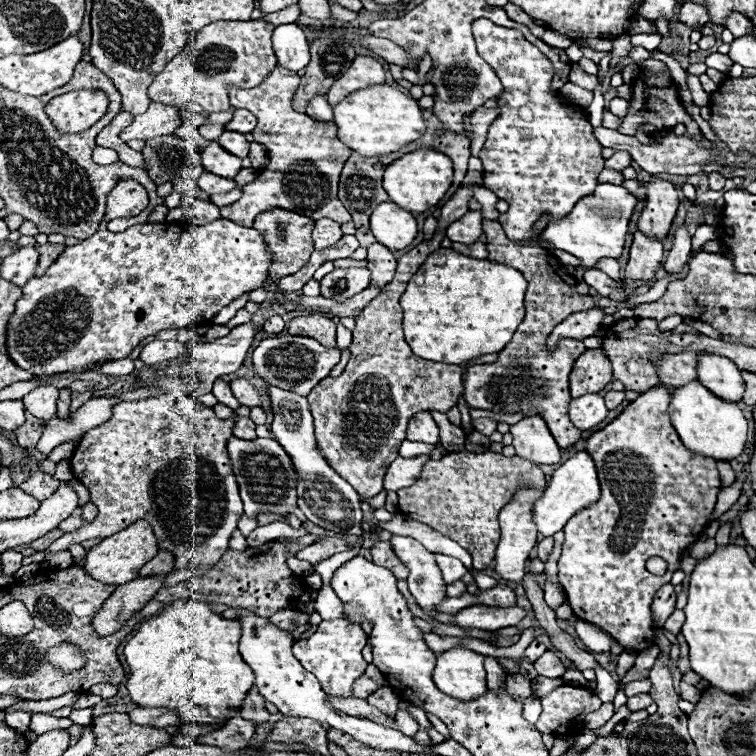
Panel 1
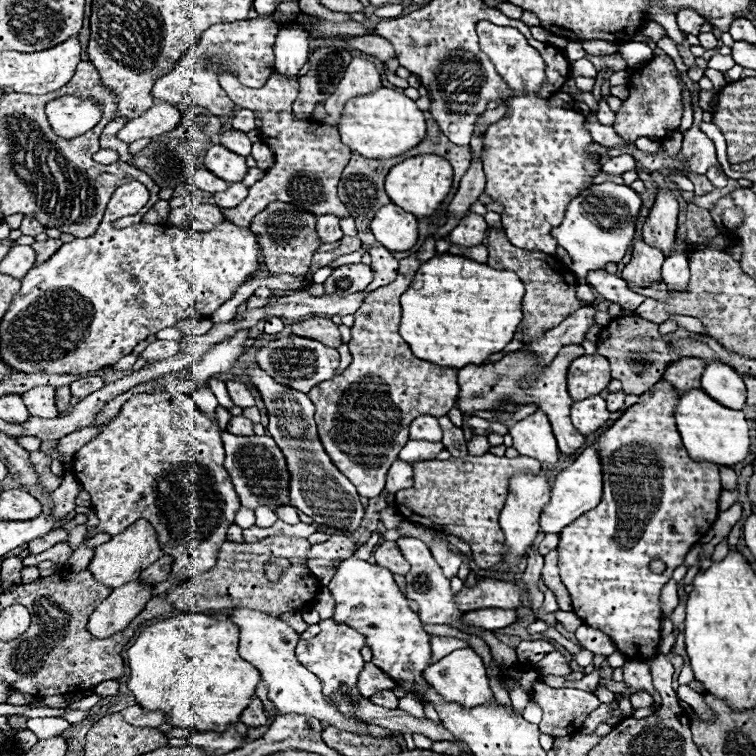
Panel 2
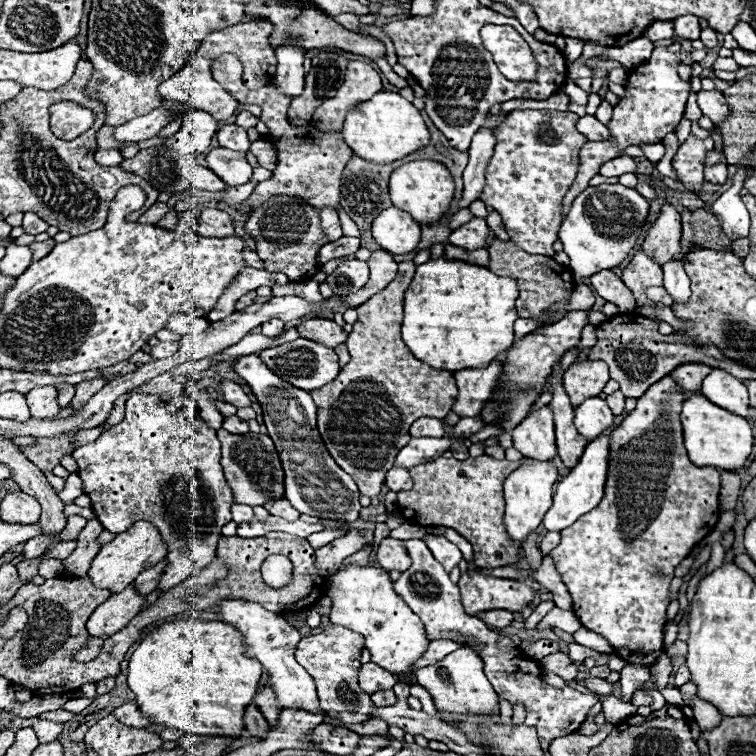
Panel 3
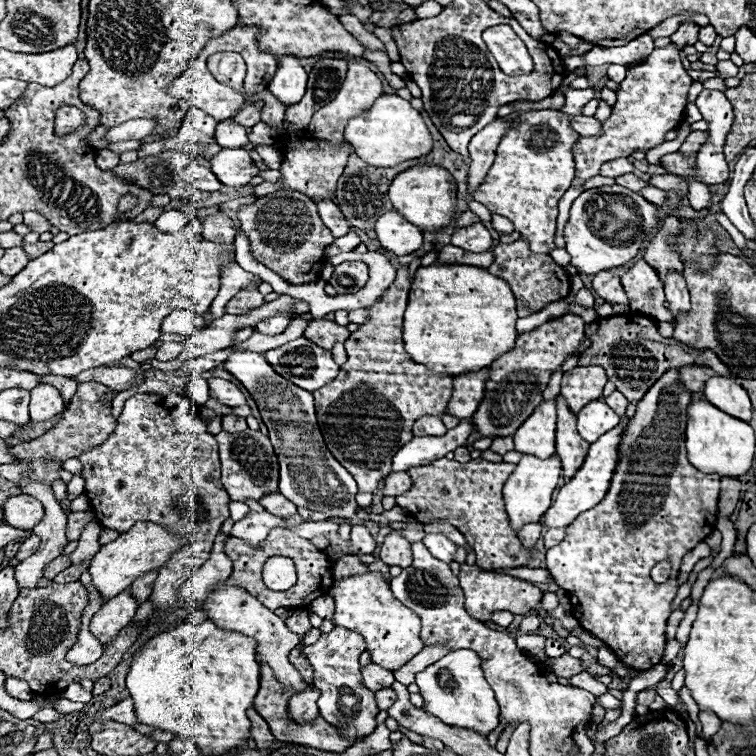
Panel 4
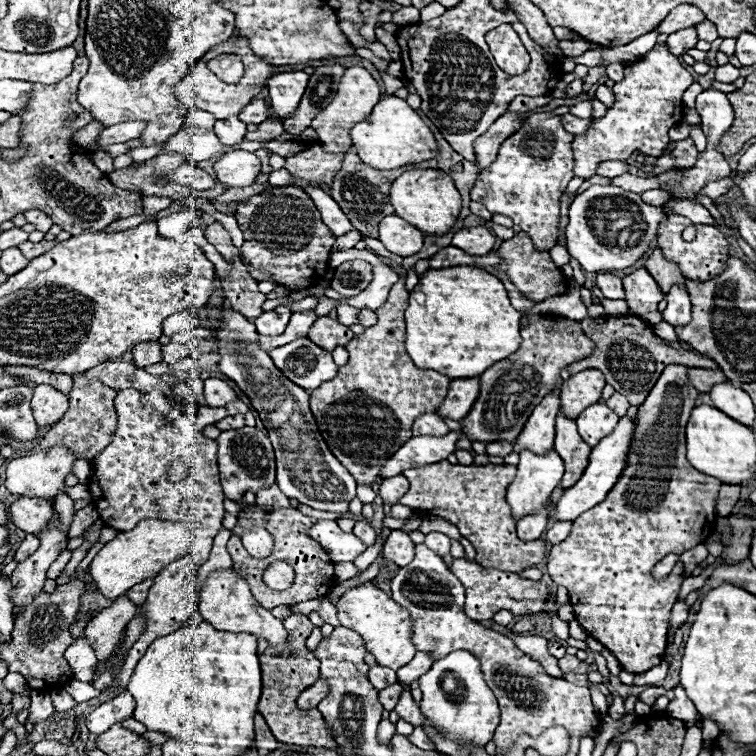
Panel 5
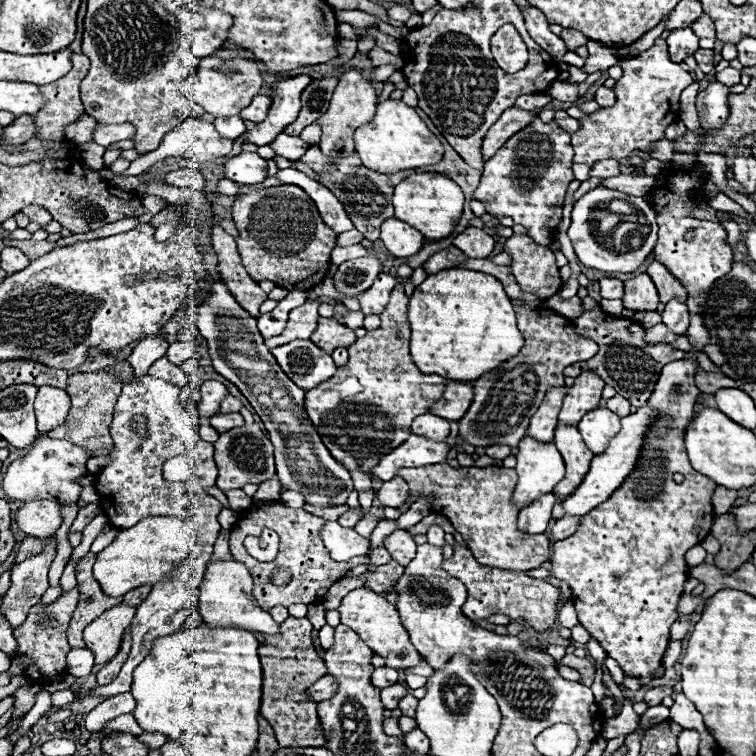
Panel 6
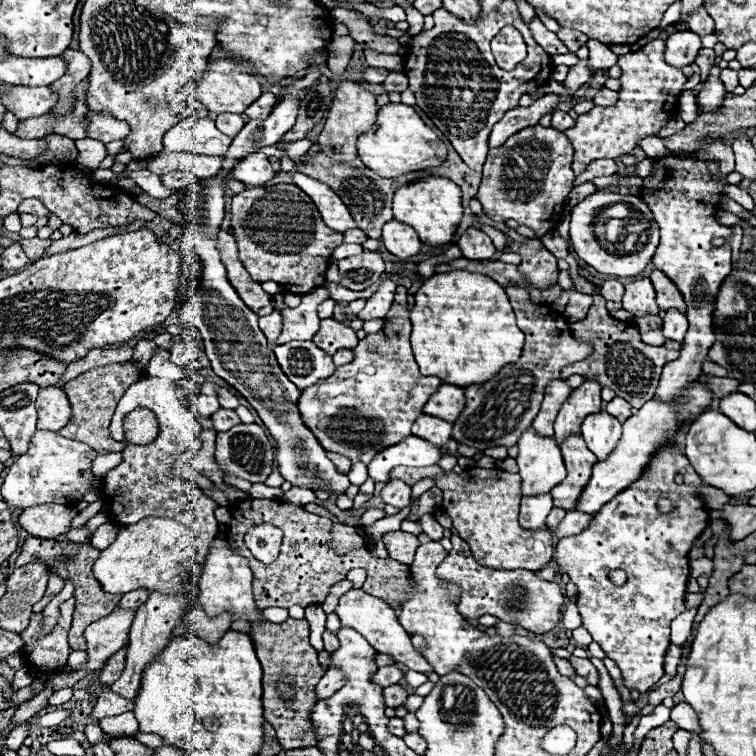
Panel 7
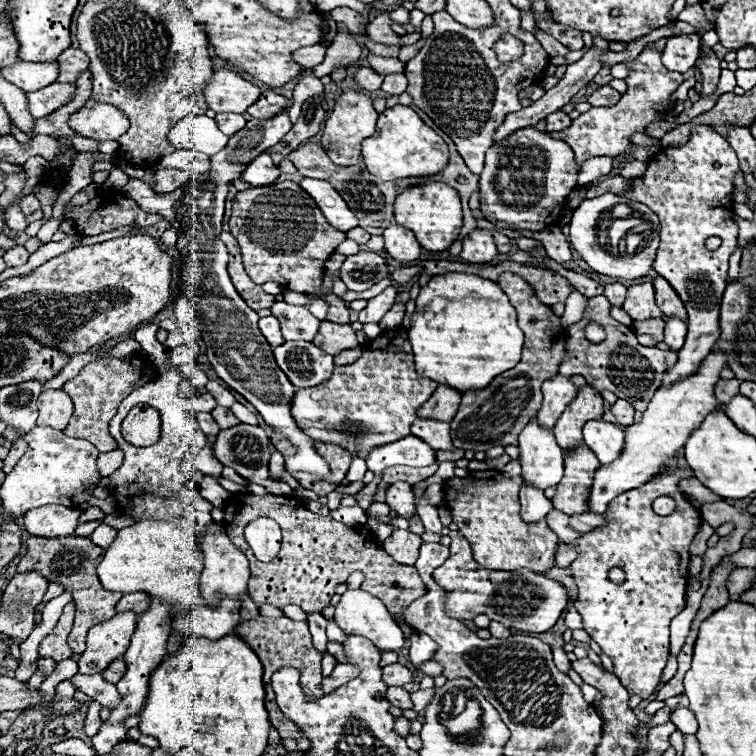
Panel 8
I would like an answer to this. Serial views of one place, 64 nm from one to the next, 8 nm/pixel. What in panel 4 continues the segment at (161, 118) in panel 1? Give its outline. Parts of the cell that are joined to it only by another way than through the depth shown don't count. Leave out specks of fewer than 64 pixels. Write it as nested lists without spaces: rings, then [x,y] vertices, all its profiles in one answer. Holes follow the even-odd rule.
[[[134,118],[128,122],[122,122],[120,126],[110,128],[106,134],[106,140],[110,142],[122,142],[122,140],[142,140],[154,132],[158,126],[156,118]]]

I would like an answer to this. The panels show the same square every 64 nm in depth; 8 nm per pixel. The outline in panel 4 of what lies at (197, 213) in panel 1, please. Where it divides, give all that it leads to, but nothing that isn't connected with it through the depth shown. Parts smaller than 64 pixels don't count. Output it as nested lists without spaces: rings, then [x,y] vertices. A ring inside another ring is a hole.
[[[216,212],[212,216],[206,216],[202,220],[202,236],[208,238],[208,240],[214,240],[214,242],[234,242],[234,236],[236,236],[236,230],[232,226],[232,220],[228,214],[224,212]]]

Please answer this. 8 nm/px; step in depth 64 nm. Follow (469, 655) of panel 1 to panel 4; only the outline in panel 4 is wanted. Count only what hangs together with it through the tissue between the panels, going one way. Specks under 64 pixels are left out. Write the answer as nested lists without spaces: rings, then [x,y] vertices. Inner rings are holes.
[[[454,650],[416,674],[416,684],[424,696],[424,710],[438,716],[444,724],[454,728],[474,730],[488,736],[498,726],[500,706],[490,684],[484,680],[480,658],[472,650]]]

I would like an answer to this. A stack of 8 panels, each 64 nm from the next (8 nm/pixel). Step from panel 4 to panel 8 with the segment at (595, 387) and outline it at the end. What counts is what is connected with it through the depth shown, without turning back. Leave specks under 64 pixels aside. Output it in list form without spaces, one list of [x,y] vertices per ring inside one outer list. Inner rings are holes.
[[[590,384],[578,388],[576,398],[566,406],[566,410],[560,414],[554,434],[562,450],[570,450],[574,444],[580,444],[582,440],[582,426],[588,420],[600,418],[604,414],[602,396],[592,388]]]

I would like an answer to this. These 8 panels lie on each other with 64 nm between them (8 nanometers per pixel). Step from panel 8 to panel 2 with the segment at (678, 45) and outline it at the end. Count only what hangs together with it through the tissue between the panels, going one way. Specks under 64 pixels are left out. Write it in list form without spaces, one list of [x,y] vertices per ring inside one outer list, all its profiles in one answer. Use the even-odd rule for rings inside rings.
[[[682,8],[678,14],[678,26],[684,34],[700,34],[700,26],[706,22],[704,16],[700,16],[696,10],[692,8]]]

